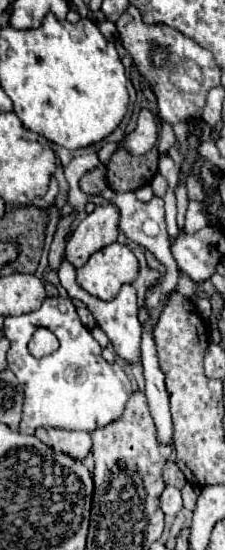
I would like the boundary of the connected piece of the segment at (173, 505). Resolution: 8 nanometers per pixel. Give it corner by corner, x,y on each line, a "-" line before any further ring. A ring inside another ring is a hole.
167,486
163,492
161,492
161,510
163,514
177,514
181,508
183,508
183,500
181,500
181,492
173,486

